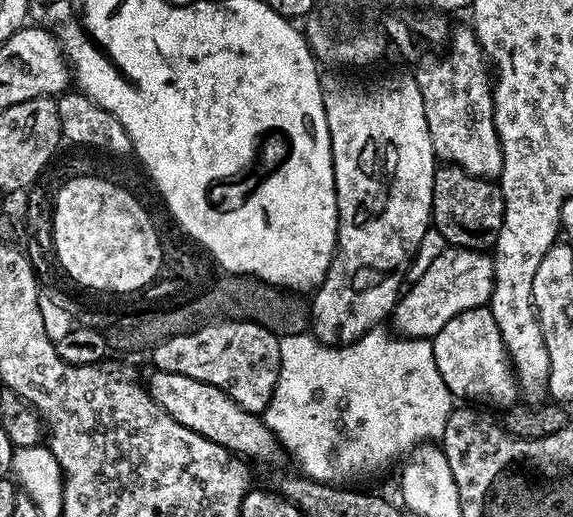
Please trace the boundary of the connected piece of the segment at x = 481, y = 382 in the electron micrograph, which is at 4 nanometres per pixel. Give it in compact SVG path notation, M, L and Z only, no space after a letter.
M472 308L454 316L432 341L436 368L440 368L440 376L444 376L444 384L448 384L455 399L494 412L509 411L519 401L518 381L514 379L506 345L489 308Z

